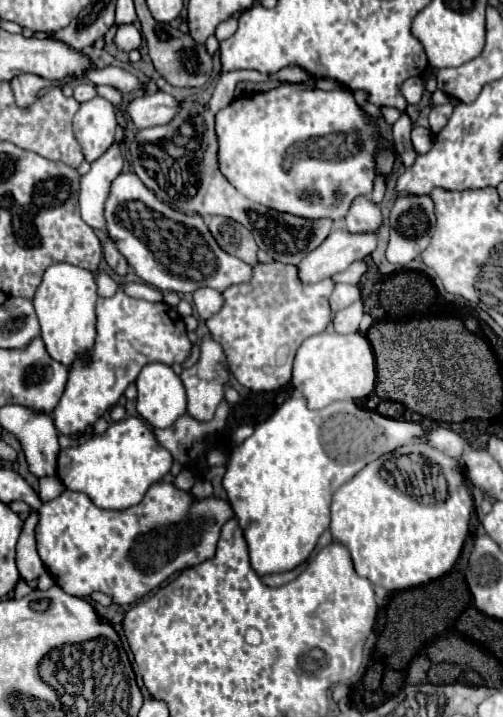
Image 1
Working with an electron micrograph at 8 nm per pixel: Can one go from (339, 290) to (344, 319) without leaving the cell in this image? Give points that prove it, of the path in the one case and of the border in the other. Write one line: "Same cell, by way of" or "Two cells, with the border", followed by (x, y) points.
Two cells, with the border (336, 313), (340, 311), (340, 309), (345, 309), (346, 307), (352, 305), (352, 303), (361, 300)

